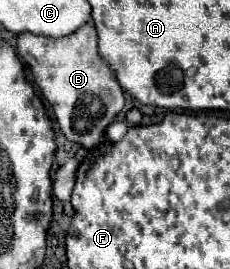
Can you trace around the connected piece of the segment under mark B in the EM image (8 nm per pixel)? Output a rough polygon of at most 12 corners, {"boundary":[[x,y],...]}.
{"boundary":[[94,24],[16,52],[64,136],[98,146],[124,92]]}

